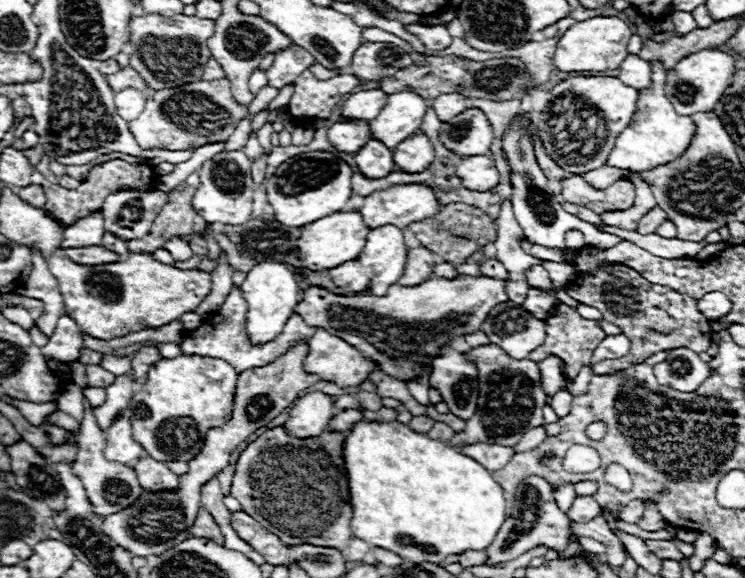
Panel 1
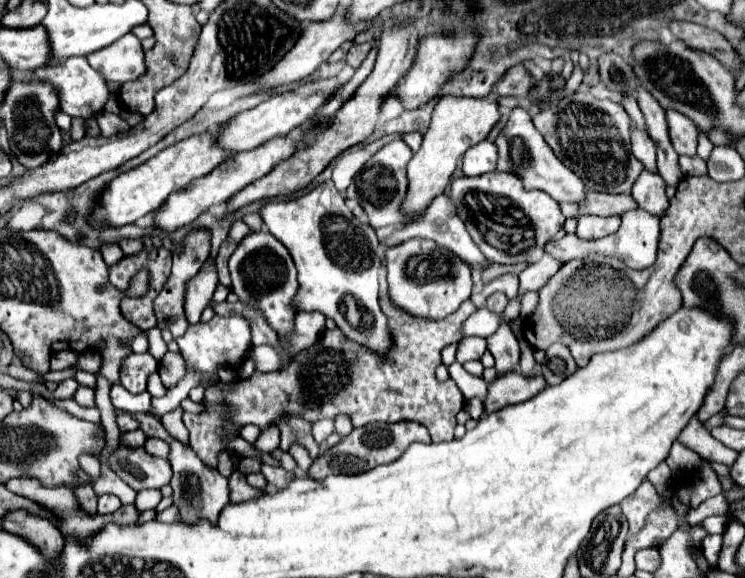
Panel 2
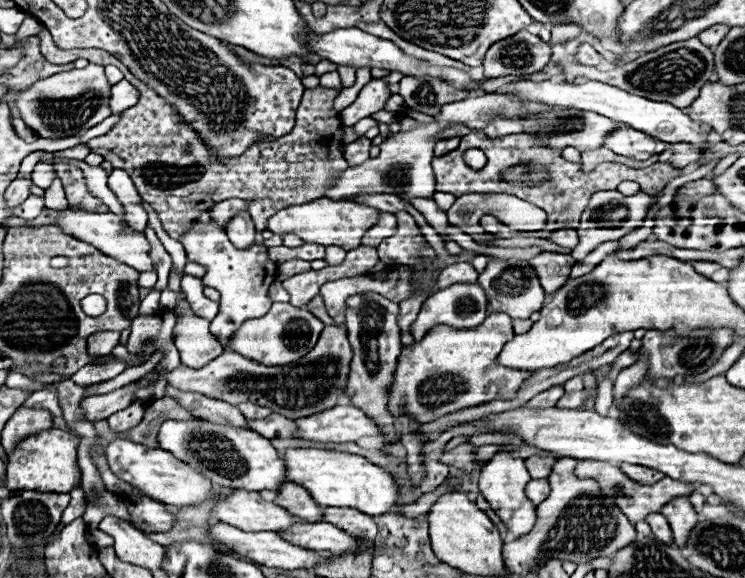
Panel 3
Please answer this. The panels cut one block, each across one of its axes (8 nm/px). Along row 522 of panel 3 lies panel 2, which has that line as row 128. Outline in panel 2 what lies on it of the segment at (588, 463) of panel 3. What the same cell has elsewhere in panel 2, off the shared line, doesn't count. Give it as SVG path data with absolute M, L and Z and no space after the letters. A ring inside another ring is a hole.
M632 126L632 154L644 164L648 172L656 172L656 144L646 132L640 132L636 126Z

